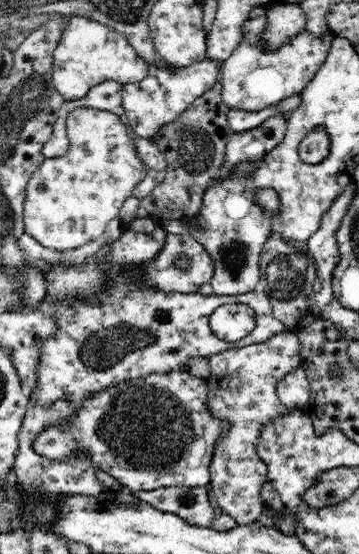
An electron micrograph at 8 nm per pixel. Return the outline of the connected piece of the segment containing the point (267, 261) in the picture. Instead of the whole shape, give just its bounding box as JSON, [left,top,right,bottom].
[257,233,321,334]

